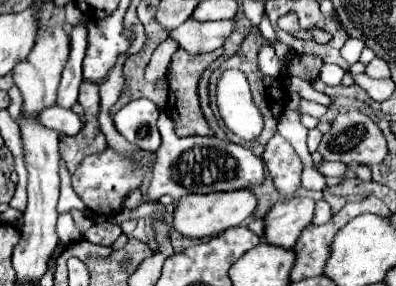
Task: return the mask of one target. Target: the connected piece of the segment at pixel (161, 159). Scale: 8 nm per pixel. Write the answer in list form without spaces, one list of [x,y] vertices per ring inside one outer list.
[[[164,112],[158,118],[158,130],[162,134],[162,146],[156,152],[154,176],[148,188],[148,196],[154,200],[158,200],[164,194],[170,194],[174,200],[180,200],[186,194],[230,192],[260,186],[264,182],[262,158],[240,144],[218,140],[214,136],[180,138],[174,132],[172,120]]]

